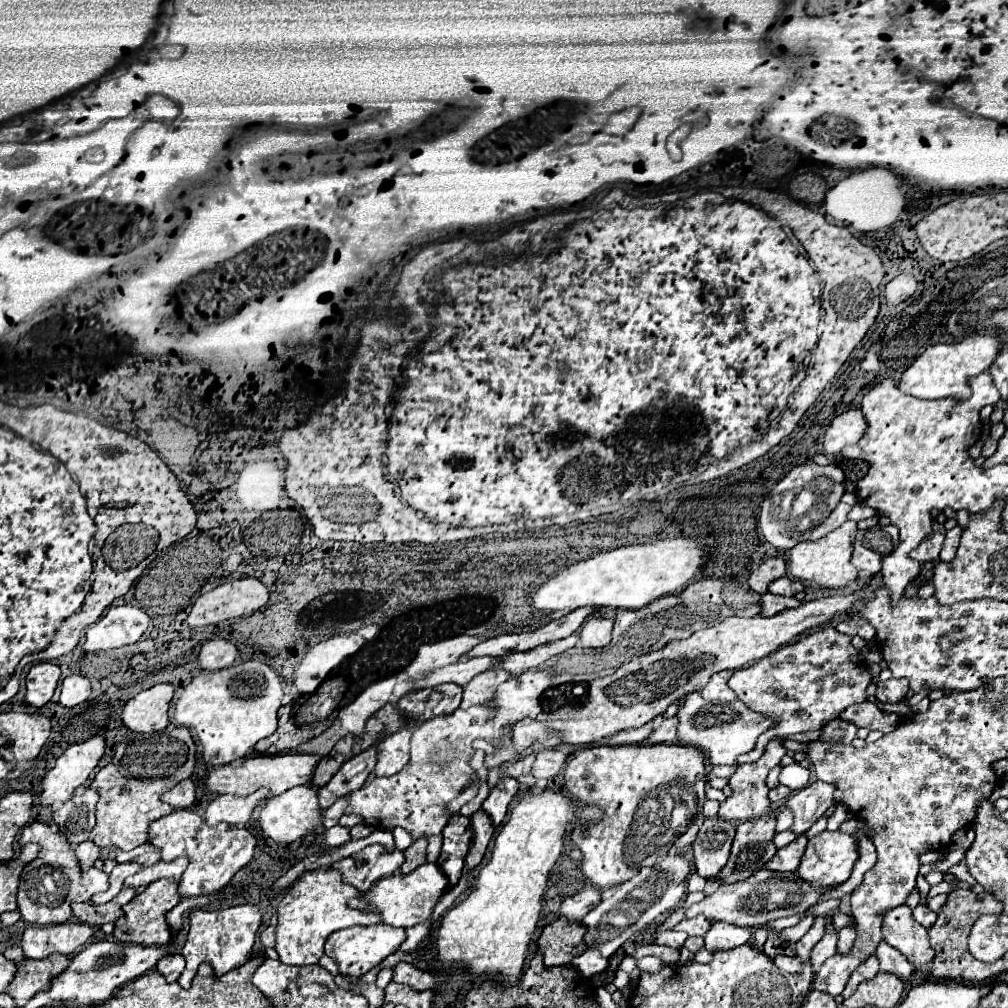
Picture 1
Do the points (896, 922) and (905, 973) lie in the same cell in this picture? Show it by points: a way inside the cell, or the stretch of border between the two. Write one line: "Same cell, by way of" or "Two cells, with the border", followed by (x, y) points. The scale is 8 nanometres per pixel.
Two cells, with the border (883, 940), (903, 953), (916, 970)

